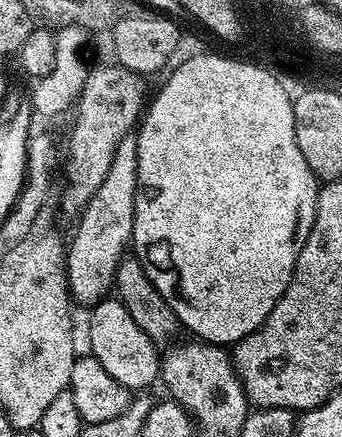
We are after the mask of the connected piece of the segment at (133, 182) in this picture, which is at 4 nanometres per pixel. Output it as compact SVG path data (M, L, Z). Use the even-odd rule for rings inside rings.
M131 134L120 138L120 146L116 146L112 166L108 166L108 174L100 184L100 190L92 196L85 211L77 219L78 230L70 244L68 240L66 278L70 295L79 305L93 306L111 295L116 270L132 244L139 187L138 138Z

